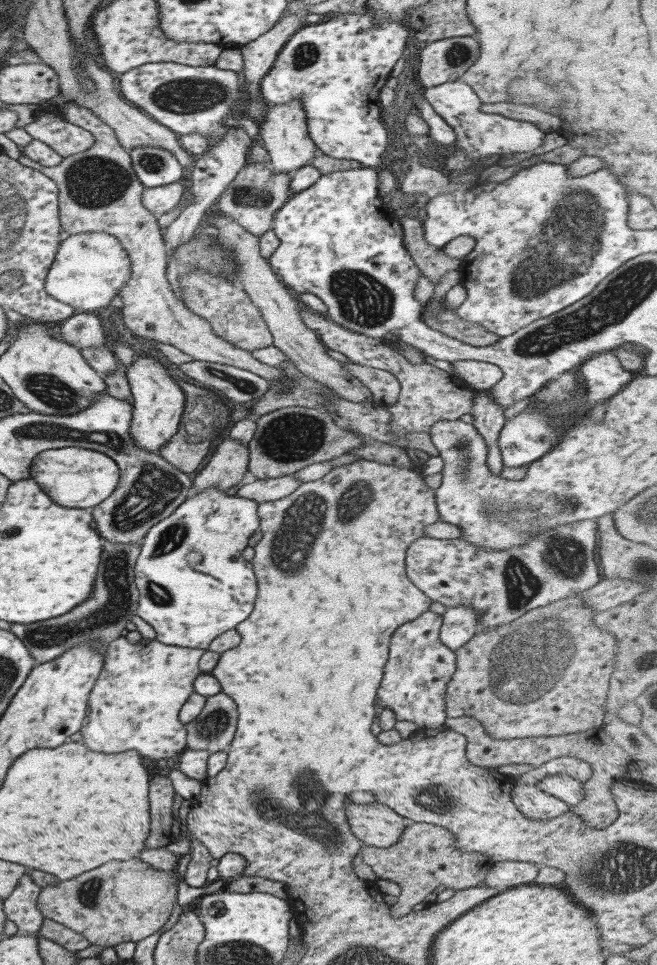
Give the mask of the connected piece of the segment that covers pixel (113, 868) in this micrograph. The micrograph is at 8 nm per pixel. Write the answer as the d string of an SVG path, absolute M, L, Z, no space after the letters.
M138 858L126 862L112 860L78 878L42 887L38 910L52 922L84 935L90 944L114 947L123 941L137 943L168 922L176 906L178 883L176 870L154 869Z

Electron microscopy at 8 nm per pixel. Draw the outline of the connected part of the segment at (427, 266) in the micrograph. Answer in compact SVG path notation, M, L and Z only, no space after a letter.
M402 217L396 220L403 229L403 242L414 263L424 276L436 285L438 279L450 270L459 270L462 260L450 258L442 249L430 246L424 238L423 222L420 219Z

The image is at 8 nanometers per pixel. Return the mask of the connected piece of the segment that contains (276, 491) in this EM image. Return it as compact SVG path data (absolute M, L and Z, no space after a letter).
M282 475L246 484L236 492L239 498L246 498L258 504L278 501L293 494L303 482L294 475Z

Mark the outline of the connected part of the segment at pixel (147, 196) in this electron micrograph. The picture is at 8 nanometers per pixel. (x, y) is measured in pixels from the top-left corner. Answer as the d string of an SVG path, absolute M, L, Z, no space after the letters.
M180 181L152 188L145 187L141 201L144 207L158 219L180 204L184 191L185 188Z

